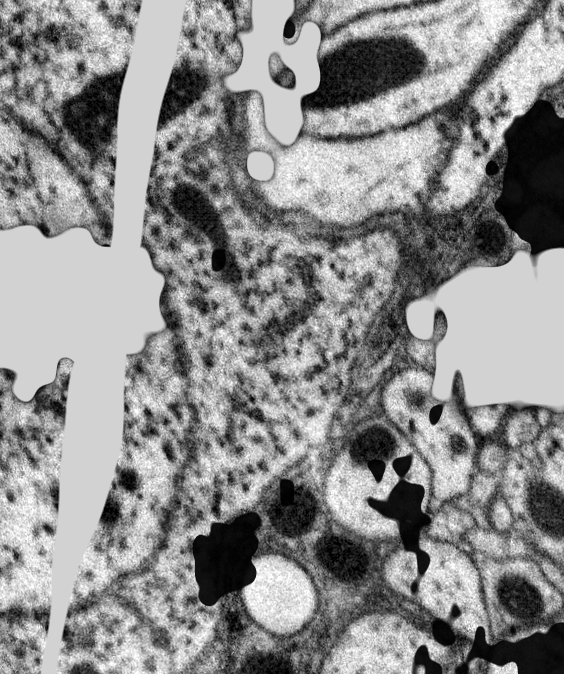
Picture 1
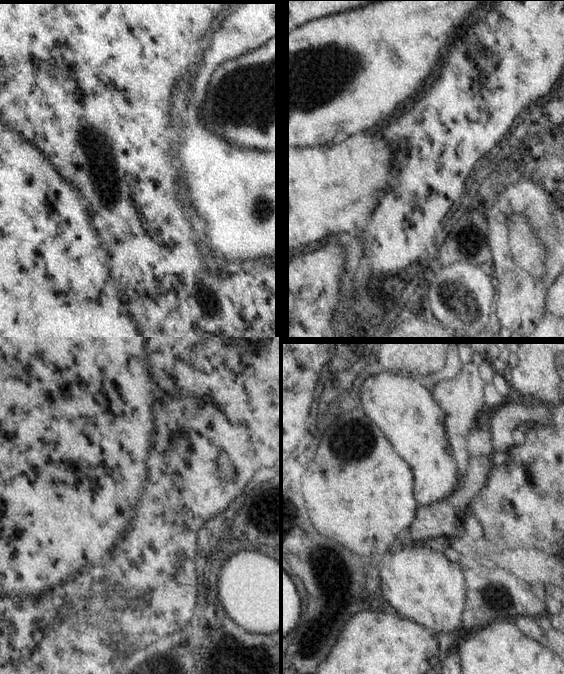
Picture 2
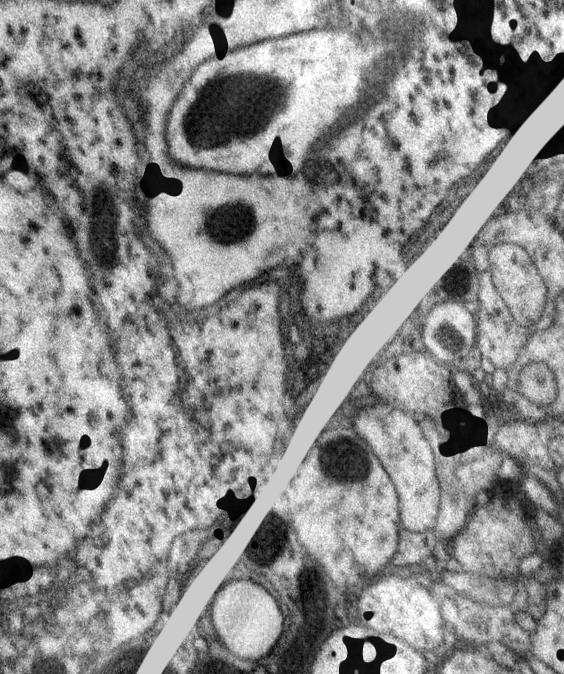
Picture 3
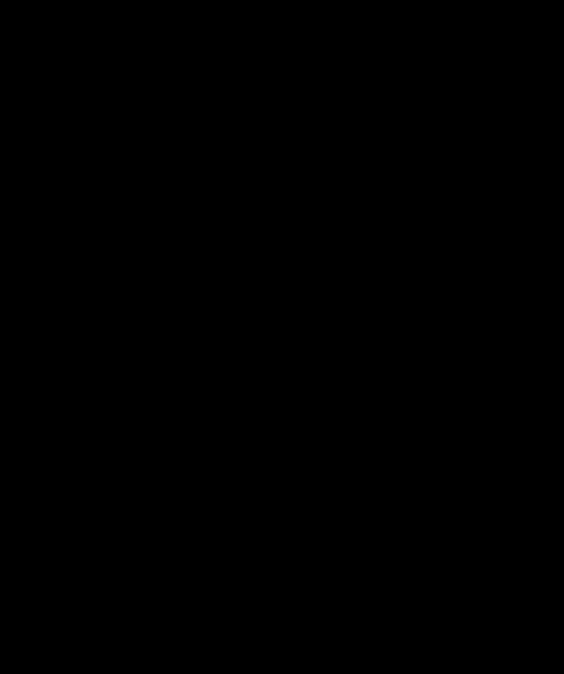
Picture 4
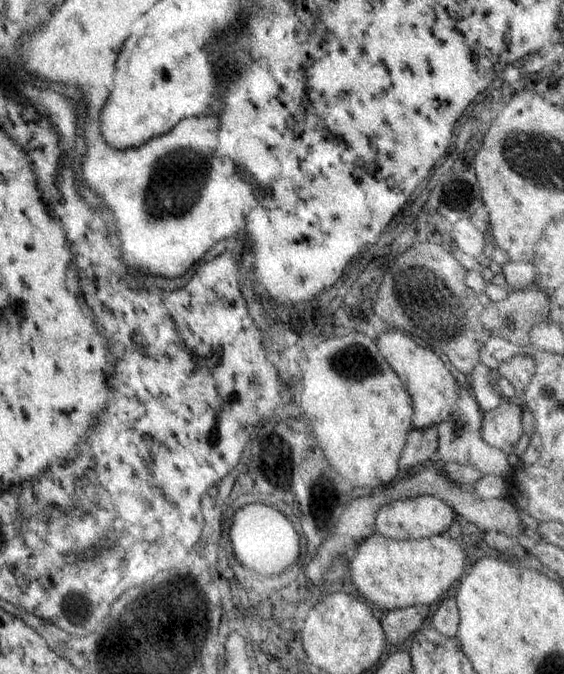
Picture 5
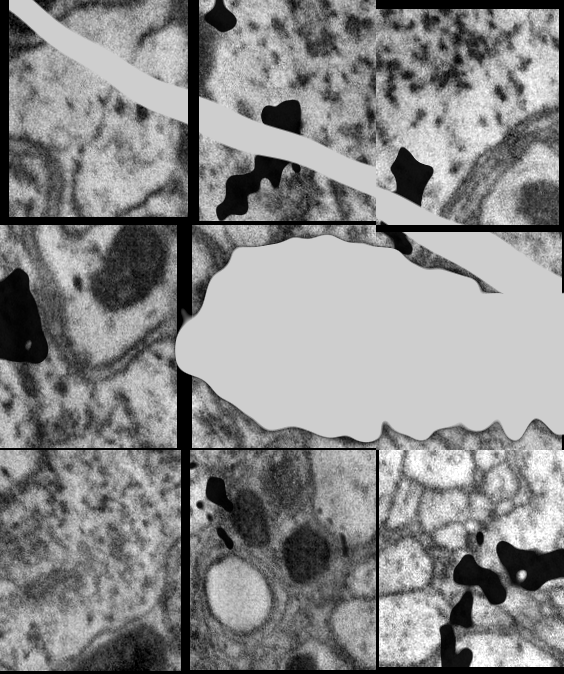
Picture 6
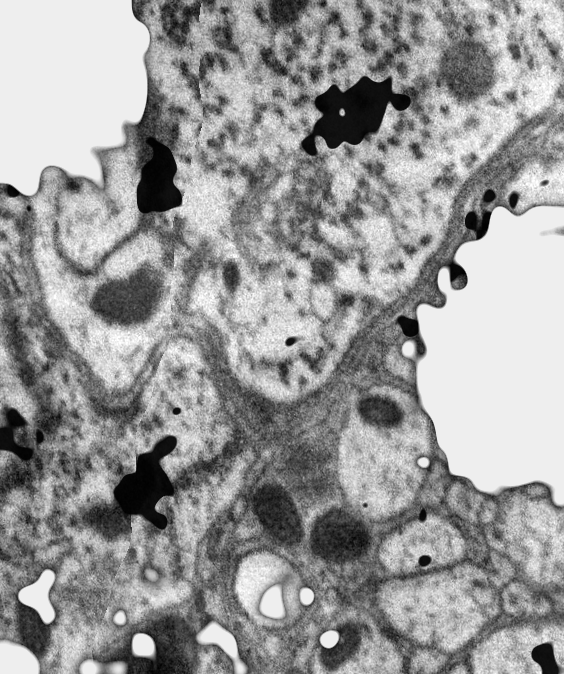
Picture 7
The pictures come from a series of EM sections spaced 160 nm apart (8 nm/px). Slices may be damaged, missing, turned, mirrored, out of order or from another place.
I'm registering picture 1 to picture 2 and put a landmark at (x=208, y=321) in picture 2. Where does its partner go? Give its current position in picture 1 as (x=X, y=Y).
(x=234, y=321)

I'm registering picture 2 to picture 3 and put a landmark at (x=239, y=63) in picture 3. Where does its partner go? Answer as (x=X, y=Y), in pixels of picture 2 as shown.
(x=240, y=52)

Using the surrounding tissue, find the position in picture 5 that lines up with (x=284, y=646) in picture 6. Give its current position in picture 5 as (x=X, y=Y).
(x=305, y=585)

